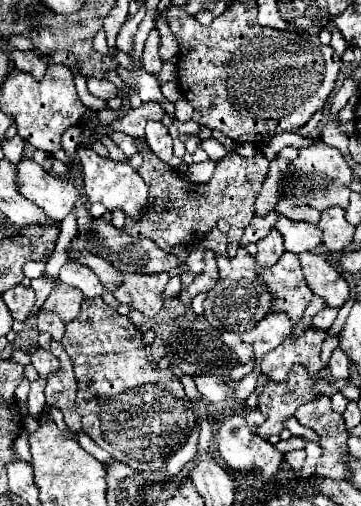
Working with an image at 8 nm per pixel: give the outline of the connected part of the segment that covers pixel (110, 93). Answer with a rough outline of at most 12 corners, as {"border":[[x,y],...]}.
{"border":[[87,78],[87,88],[101,100],[117,96],[109,80]]}

